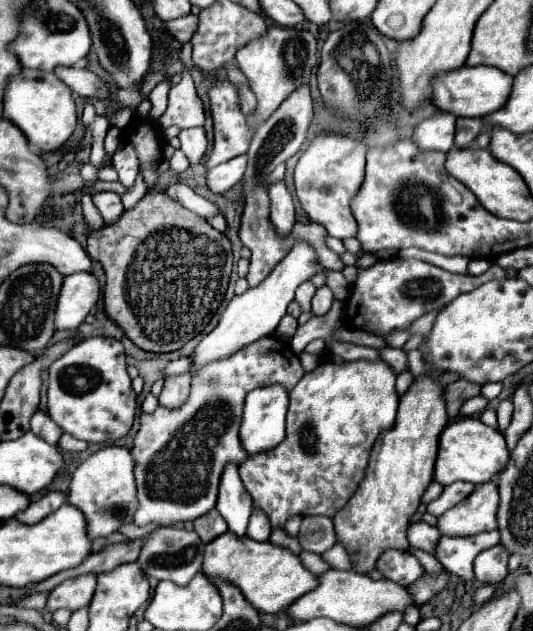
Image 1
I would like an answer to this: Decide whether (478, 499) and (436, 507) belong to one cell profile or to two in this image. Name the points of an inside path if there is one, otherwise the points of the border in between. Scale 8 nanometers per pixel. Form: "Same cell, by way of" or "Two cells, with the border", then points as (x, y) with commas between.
Two cells, with the border (438, 517), (459, 504), (459, 502), (464, 501), (465, 498), (468, 498), (476, 485)

